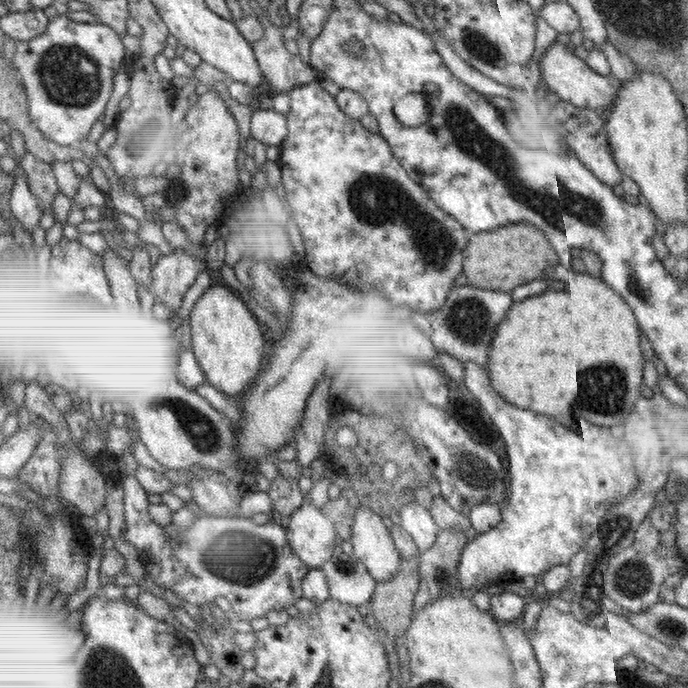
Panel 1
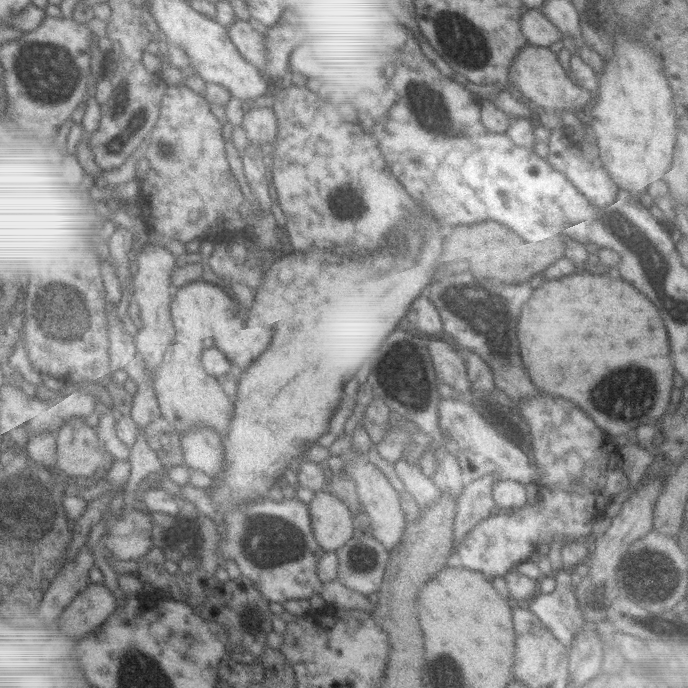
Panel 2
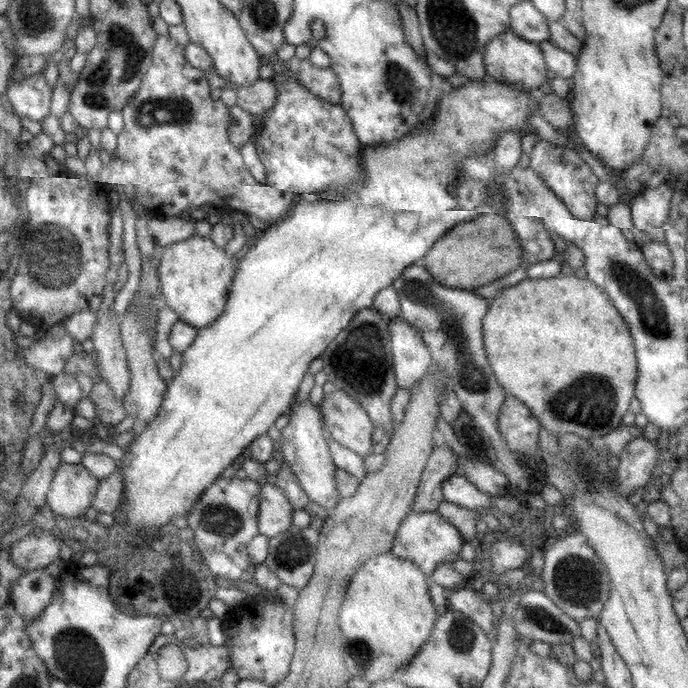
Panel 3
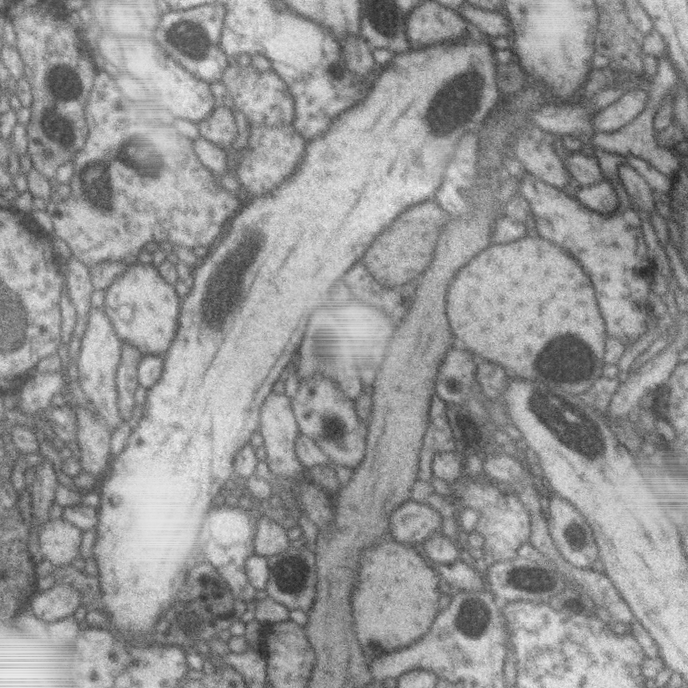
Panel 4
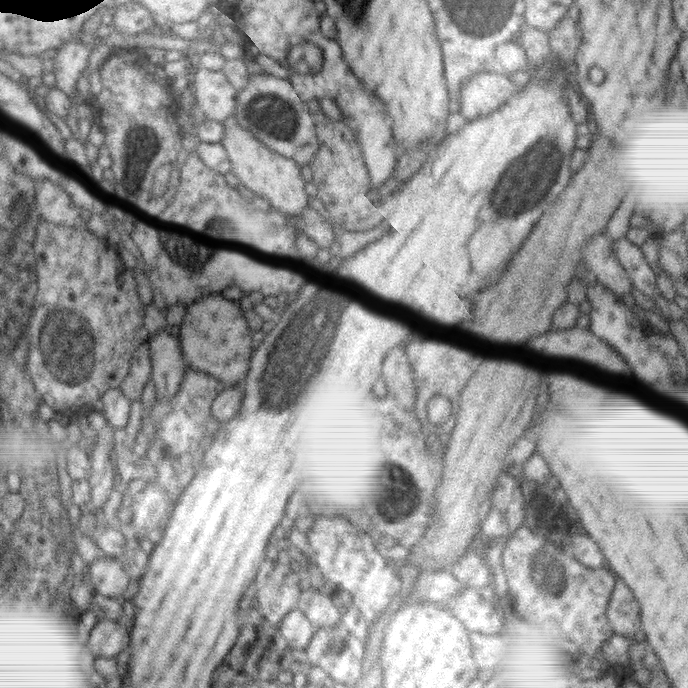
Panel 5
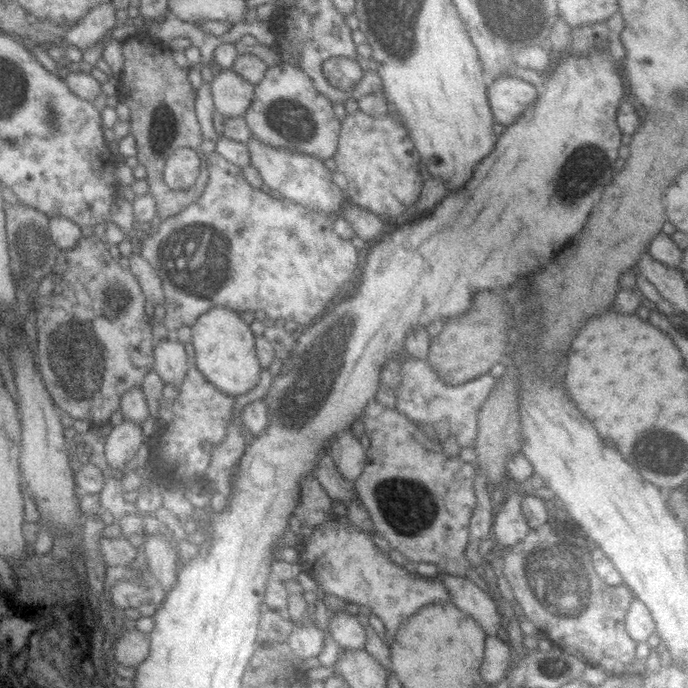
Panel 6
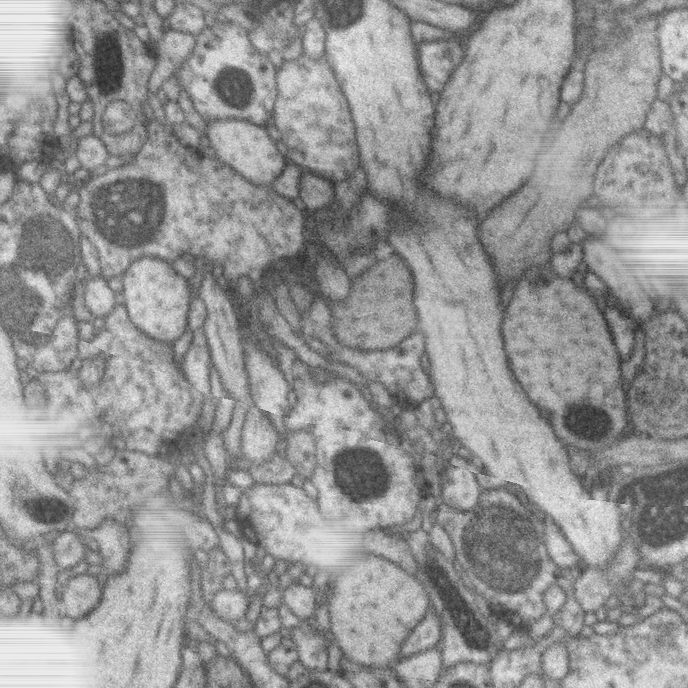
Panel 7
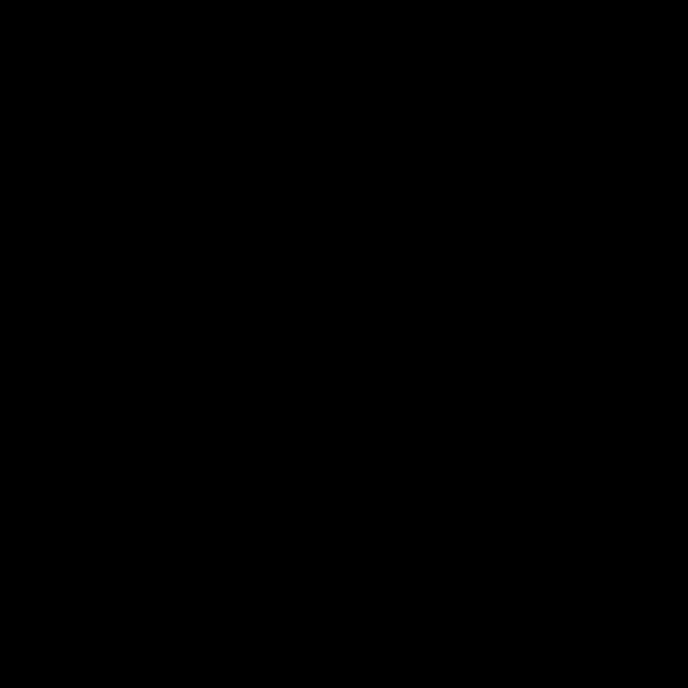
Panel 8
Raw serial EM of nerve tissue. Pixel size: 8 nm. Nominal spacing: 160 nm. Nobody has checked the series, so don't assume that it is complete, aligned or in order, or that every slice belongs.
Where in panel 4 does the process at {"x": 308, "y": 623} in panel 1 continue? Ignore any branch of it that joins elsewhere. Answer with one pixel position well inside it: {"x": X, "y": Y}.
{"x": 289, "y": 657}

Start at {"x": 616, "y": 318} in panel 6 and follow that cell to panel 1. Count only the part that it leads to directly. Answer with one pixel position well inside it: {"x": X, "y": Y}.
{"x": 565, "y": 356}

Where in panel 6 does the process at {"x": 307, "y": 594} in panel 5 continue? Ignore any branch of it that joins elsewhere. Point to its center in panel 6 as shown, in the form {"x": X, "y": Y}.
{"x": 344, "y": 628}

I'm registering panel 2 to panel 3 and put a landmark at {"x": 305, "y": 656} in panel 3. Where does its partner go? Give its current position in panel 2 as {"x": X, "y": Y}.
{"x": 383, "y": 673}

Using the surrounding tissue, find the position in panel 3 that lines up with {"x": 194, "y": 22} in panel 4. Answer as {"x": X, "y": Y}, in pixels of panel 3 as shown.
{"x": 264, "y": 0}

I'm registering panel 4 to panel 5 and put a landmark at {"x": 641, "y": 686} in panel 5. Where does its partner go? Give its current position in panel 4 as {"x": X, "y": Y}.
{"x": 596, "y": 602}

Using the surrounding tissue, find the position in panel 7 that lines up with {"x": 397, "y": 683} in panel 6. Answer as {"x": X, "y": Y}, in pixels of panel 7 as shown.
{"x": 336, "y": 649}

